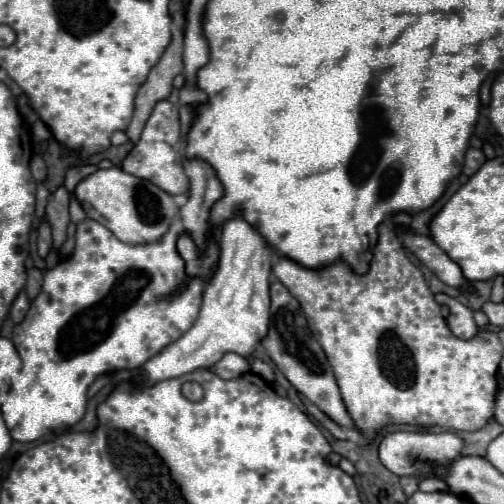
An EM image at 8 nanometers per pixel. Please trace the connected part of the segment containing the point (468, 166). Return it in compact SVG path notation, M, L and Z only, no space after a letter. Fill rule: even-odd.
M468 148L468 152L466 152L466 162L464 162L464 174L466 174L466 176L472 176L484 162L486 162L486 158L484 158L482 150Z

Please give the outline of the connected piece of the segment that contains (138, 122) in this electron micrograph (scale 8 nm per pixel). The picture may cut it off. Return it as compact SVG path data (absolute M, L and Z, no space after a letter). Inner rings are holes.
M174 26L170 46L164 50L158 64L150 70L146 82L138 88L138 94L134 100L134 116L132 116L130 126L126 128L126 134L134 144L140 138L140 132L152 112L152 104L156 104L156 100L166 100L170 96L172 80L184 68L182 40L184 40L184 30L180 26Z

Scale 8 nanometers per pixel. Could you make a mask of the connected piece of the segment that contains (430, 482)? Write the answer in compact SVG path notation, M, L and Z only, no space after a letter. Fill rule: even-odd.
M424 478L424 480L420 482L420 490L422 490L422 492L448 492L450 488L448 488L448 484L446 484L444 480L440 480L440 478Z

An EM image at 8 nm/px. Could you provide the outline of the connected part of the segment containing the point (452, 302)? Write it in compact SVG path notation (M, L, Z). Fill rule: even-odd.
M436 294L434 300L438 304L446 304L450 308L450 316L448 316L448 326L452 330L452 334L456 338L462 338L462 340L470 340L478 334L478 326L472 318L472 310L464 304L460 304L456 298L450 298L446 294Z

